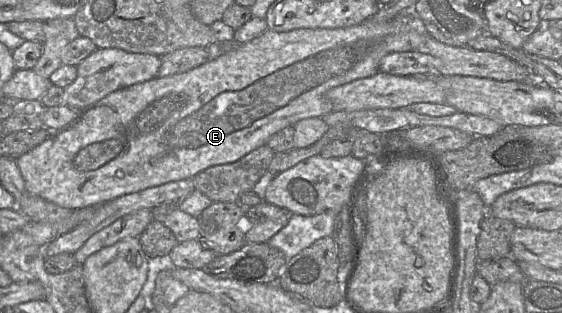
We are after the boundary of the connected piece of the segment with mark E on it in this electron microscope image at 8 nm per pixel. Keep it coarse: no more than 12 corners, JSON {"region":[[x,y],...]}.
{"region":[[267,29],[108,94],[18,157],[68,209],[193,178],[411,51]]}

